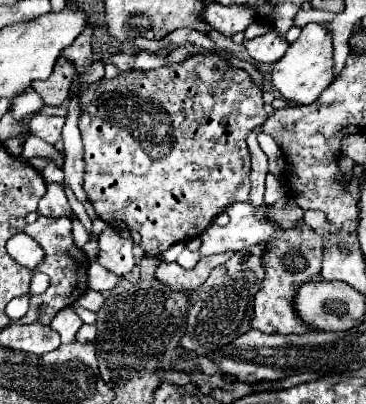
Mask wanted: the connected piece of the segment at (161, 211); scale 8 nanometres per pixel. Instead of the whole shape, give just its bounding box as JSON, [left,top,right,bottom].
[63,25,267,255]

